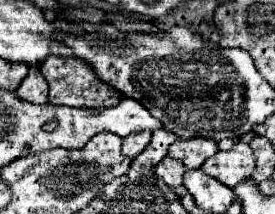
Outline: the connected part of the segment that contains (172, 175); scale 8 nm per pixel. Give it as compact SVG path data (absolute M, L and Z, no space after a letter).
M165 157L165 159L155 167L155 175L161 177L161 179L167 183L167 187L169 187L175 195L179 195L179 197L187 195L187 189L185 189L185 185L183 185L183 173L185 173L183 163L177 161L177 159L173 159L173 157Z

